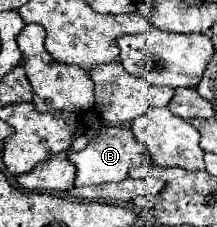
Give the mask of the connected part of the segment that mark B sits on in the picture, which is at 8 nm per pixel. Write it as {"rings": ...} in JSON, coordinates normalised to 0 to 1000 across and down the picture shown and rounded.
{"rings":[[[470,559],[442,604],[415,612],[415,630],[350,674],[323,674],[313,700],[350,727],[350,824],[387,815],[452,815],[452,806],[516,806],[562,797],[599,736],[636,736],[664,718],[691,718],[691,700],[664,692],[673,648],[618,612],[618,586],[590,559]]]}

